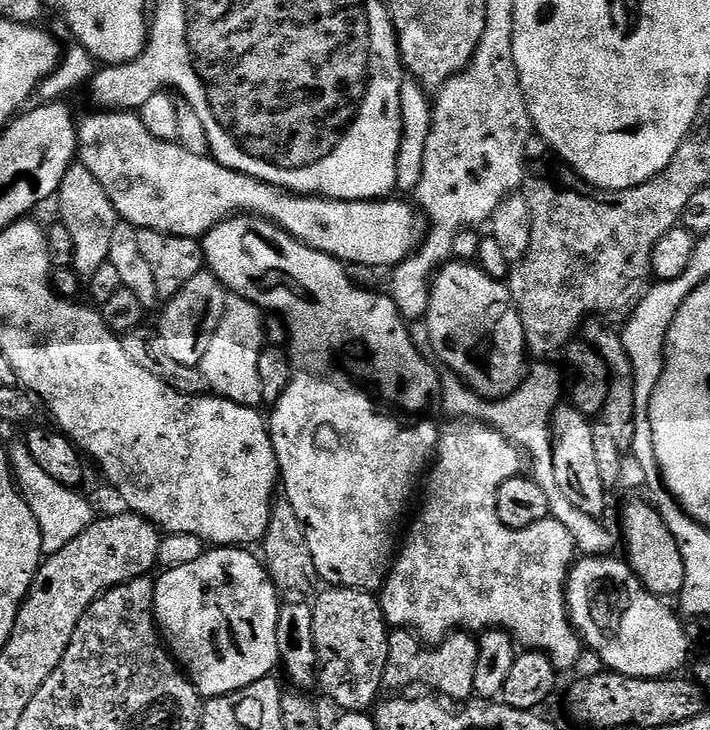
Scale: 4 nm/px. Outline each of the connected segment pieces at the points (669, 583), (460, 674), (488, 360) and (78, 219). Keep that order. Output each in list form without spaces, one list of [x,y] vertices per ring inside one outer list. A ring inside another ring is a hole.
[[[644,498],[630,501],[624,508],[622,532],[626,542],[626,559],[643,585],[661,598],[677,597],[685,585],[685,563],[658,510],[654,510]]]
[[[392,628],[388,634],[388,657],[384,688],[408,690],[411,684],[431,690],[447,699],[467,702],[473,699],[474,666],[478,659],[477,637],[463,630],[452,632],[435,646],[429,646],[407,628]]]
[[[449,262],[437,271],[432,283],[426,323],[432,352],[441,360],[439,363],[459,374],[460,379],[485,400],[501,400],[502,397],[509,396],[521,380],[525,379],[524,327],[512,292],[507,283],[490,278],[475,263]]]
[[[79,162],[72,163],[66,170],[60,183],[59,200],[59,223],[64,224],[66,230],[70,230],[70,238],[74,238],[72,268],[81,281],[91,281],[92,276],[108,263],[110,237],[114,235],[118,223],[116,207],[114,202],[110,202],[106,190],[102,190],[102,182],[98,182],[98,178],[94,178],[94,174],[90,174],[90,170]]]

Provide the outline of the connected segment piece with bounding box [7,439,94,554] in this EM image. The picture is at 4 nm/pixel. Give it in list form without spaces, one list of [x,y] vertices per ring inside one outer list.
[[[23,439],[16,440],[13,444],[9,443],[7,450],[16,487],[38,522],[45,553],[51,554],[62,550],[62,546],[74,542],[78,534],[82,534],[92,525],[94,513],[91,502],[83,496],[83,491],[67,488],[54,478],[50,478],[50,474],[46,474],[46,470],[42,470],[42,466],[34,462],[34,457]]]

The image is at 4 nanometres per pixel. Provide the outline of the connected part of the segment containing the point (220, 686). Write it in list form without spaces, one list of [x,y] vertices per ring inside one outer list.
[[[216,546],[198,562],[161,571],[155,581],[156,622],[173,657],[182,665],[201,697],[225,696],[242,690],[263,676],[273,675],[281,663],[275,630],[282,596],[259,555],[251,556],[244,546]]]

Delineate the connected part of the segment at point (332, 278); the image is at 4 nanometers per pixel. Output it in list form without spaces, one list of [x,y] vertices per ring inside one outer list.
[[[251,214],[232,216],[228,220],[221,220],[219,224],[208,231],[203,237],[202,247],[207,267],[224,284],[229,293],[246,298],[252,304],[257,304],[261,310],[269,313],[277,312],[284,316],[284,324],[288,327],[288,344],[292,357],[292,381],[287,390],[278,398],[278,402],[271,405],[270,431],[276,461],[280,467],[282,492],[294,506],[298,518],[306,528],[306,542],[310,542],[310,558],[314,558],[317,577],[325,585],[338,588],[363,588],[365,590],[379,590],[384,587],[388,579],[388,569],[398,551],[396,540],[396,523],[412,496],[412,491],[421,483],[422,477],[429,471],[436,454],[436,444],[440,441],[442,427],[442,405],[440,402],[440,373],[427,364],[425,353],[416,349],[412,340],[409,325],[402,319],[400,312],[394,306],[391,295],[379,296],[376,292],[363,292],[352,285],[348,277],[349,269],[333,256],[322,254],[302,242],[298,242],[288,232],[284,232],[268,220]]]

